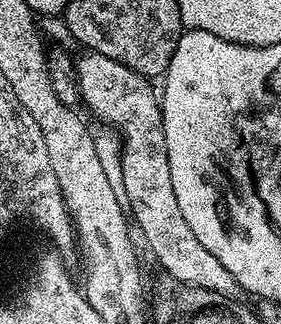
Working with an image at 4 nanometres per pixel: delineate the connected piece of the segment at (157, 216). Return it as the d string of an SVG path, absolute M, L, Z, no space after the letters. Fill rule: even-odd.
M92 52L82 53L82 58L76 59L77 82L81 86L82 103L97 118L102 118L106 127L112 128L121 140L121 171L123 172L123 198L127 203L128 213L132 221L141 229L145 242L149 245L151 253L157 257L157 262L162 266L168 277L179 280L183 284L191 284L195 288L207 288L211 292L228 294L238 293L239 287L235 276L199 244L195 232L191 232L187 220L183 220L183 212L179 208L179 200L175 200L175 187L171 185L171 164L167 160L167 140L163 128L163 116L161 115L161 99L158 91L153 91L154 83L145 78L139 72L119 64L119 60L111 60L102 54Z

